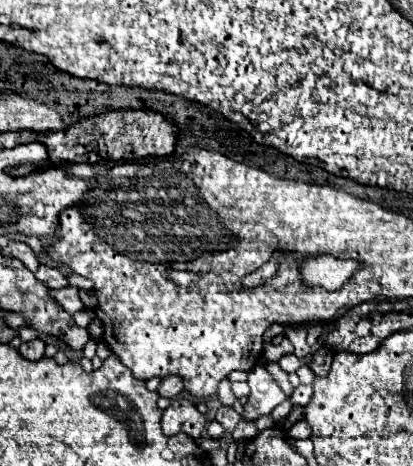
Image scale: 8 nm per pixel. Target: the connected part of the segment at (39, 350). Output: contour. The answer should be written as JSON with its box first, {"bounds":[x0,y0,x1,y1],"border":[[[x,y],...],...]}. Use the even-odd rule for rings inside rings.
{"bounds":[19,340,45,362],"border":[[[31,340],[31,342],[23,342],[19,346],[19,354],[31,362],[37,362],[43,358],[43,352],[45,352],[45,344],[41,340]]]}

